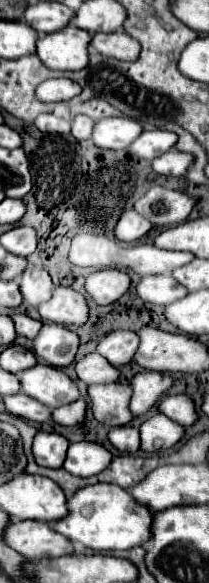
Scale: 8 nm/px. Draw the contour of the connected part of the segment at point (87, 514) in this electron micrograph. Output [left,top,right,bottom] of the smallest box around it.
[51,484,151,552]

